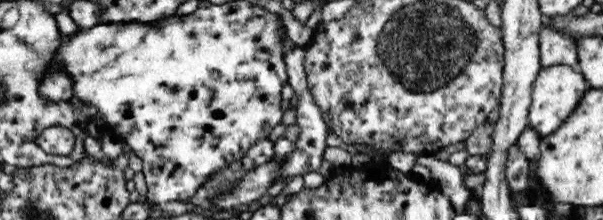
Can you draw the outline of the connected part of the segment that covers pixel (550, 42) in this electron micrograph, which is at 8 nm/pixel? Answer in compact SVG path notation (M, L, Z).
M544 25L538 36L540 44L540 65L557 66L565 64L572 68L579 66L579 48L575 39L565 38Z

